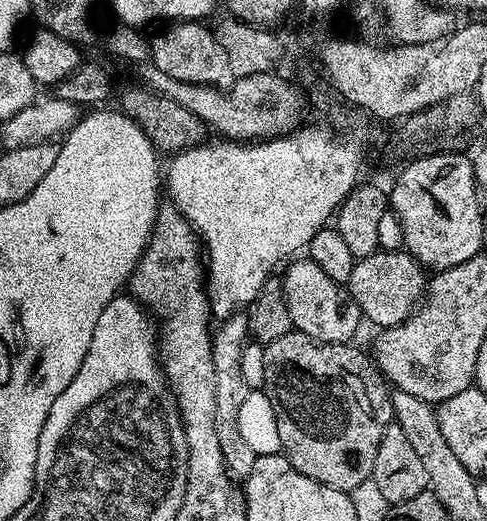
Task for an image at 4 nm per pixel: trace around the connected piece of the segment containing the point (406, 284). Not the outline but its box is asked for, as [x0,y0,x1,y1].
[345,251,429,327]

